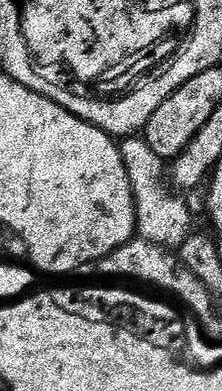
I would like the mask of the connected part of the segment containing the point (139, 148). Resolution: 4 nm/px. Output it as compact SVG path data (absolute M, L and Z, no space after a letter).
M143 136L128 138L119 143L122 164L126 164L126 176L130 176L130 188L136 205L136 232L150 244L169 248L180 247L193 233L192 210L187 197L181 196L166 177L165 159L150 149Z

